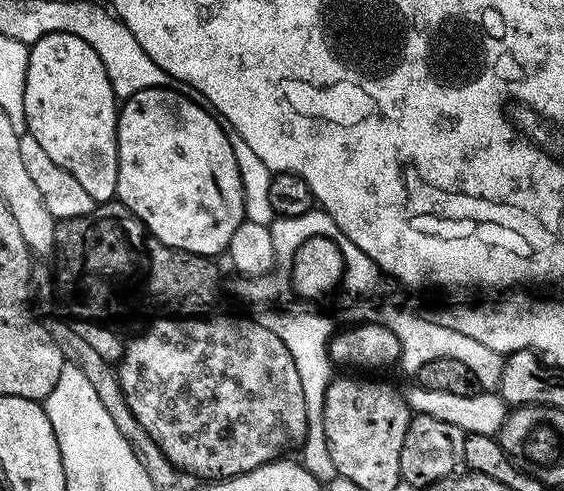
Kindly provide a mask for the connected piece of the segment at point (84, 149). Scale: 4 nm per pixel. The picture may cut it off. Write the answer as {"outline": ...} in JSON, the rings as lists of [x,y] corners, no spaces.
{"outline":[[[52,32],[30,47],[23,110],[28,135],[33,136],[56,164],[63,166],[67,174],[73,175],[83,185],[83,190],[91,194],[94,202],[109,202],[116,197],[119,97],[111,90],[111,82],[99,54],[95,54],[95,50],[91,50],[83,38],[75,38],[75,34],[66,32]]]}

